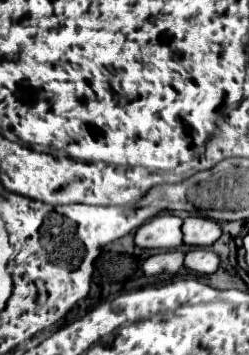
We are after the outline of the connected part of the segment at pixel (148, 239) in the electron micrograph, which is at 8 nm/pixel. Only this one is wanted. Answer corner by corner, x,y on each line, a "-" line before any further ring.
170,213
156,215
136,231
134,241
146,249
176,249
182,245
182,219

